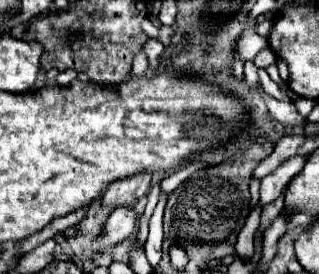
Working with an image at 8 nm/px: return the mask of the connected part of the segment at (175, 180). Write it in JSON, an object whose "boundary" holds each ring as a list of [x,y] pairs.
{"boundary":[[[187,162],[172,175],[161,181],[161,193],[164,193],[166,195],[170,194],[185,180],[188,180],[191,174],[204,169],[205,166],[207,166],[207,162]]]}

